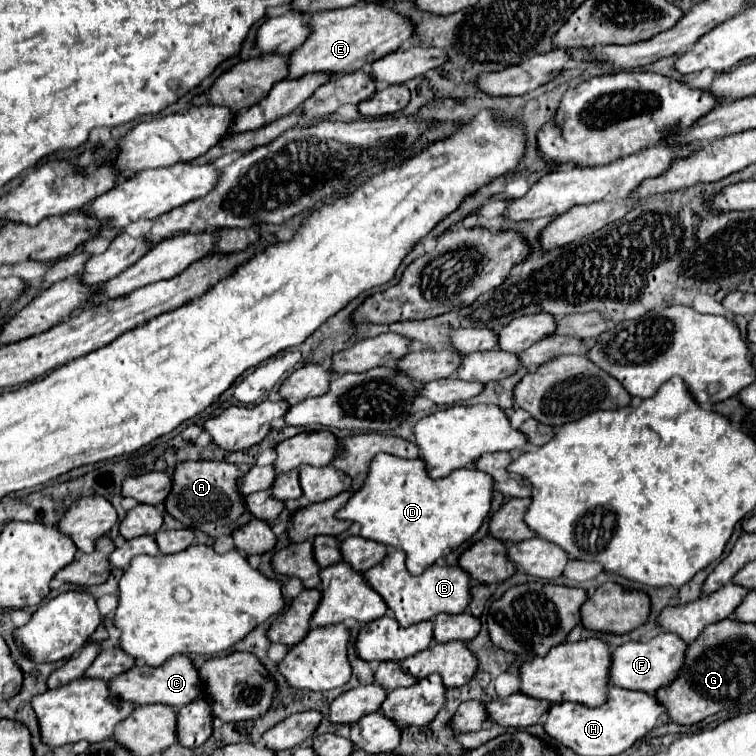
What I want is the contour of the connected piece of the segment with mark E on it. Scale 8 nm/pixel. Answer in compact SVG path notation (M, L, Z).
M364 2L348 8L314 12L308 24L312 34L290 54L288 78L300 78L310 72L332 72L342 76L350 70L358 70L364 64L372 64L374 60L398 50L416 28L410 18L386 8L380 2Z

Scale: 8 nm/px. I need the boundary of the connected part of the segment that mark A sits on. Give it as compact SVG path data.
M180 462L172 474L172 488L164 500L166 512L182 522L186 528L202 530L210 538L234 532L252 516L238 492L238 478L242 472L230 462Z

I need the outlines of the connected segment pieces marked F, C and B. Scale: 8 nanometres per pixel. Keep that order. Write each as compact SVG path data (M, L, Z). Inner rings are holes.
M658 634L646 644L640 642L626 642L612 652L610 662L610 684L624 688L624 690L642 690L654 694L664 684L670 684L674 676L678 676L678 668L682 668L682 652L686 652L686 644L678 640L678 636Z
M174 656L174 660L168 660L166 664L162 664L162 668L146 668L146 664L138 664L132 670L116 676L114 680L110 680L110 692L120 700L126 700L138 706L166 704L172 708L180 708L182 704L190 704L190 700L200 696L202 682L192 662L186 656Z
M388 548L380 564L364 572L366 582L376 590L386 606L392 610L400 626L408 628L412 624L434 620L438 614L460 614L470 604L470 576L458 566L430 566L420 576L410 576L406 572L406 560L396 548Z

